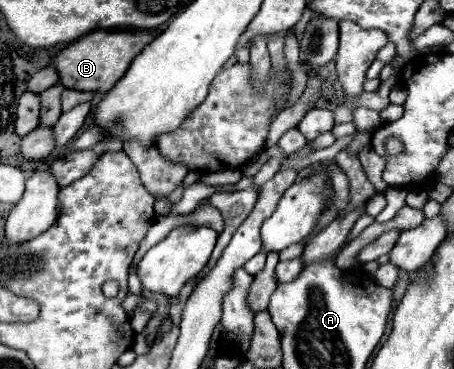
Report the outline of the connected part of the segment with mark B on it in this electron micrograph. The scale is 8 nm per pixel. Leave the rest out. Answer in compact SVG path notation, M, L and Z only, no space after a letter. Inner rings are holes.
M92 31L84 35L84 39L78 39L76 43L70 43L68 47L60 49L54 59L52 67L56 67L60 75L60 83L66 89L76 91L110 91L116 81L126 73L132 59L148 45L156 35L148 31Z

